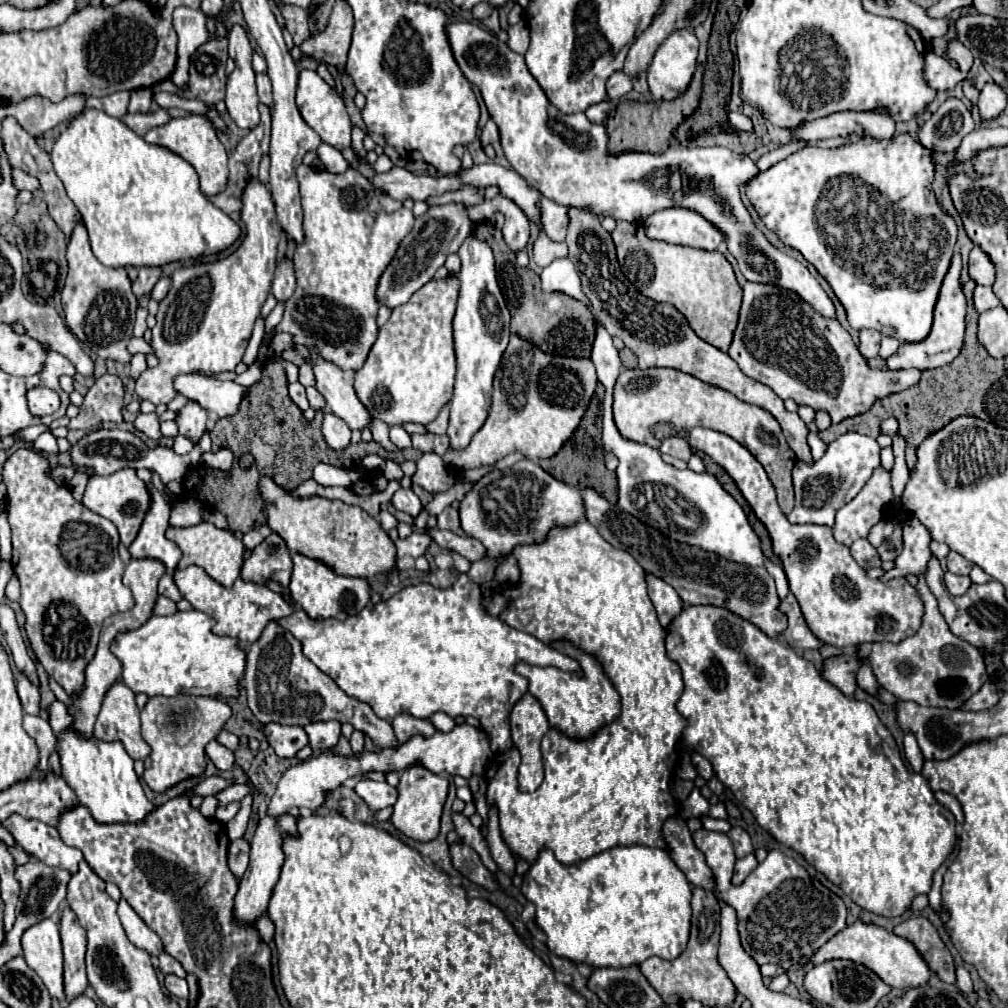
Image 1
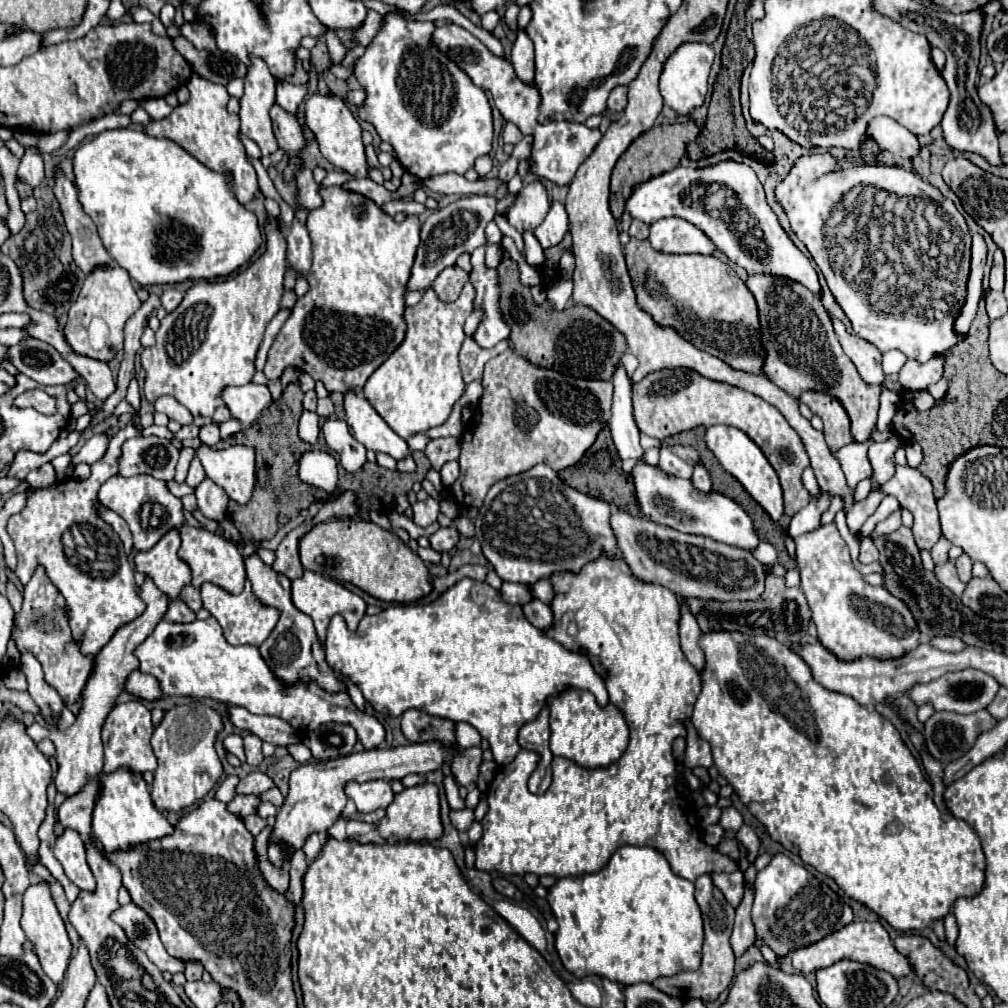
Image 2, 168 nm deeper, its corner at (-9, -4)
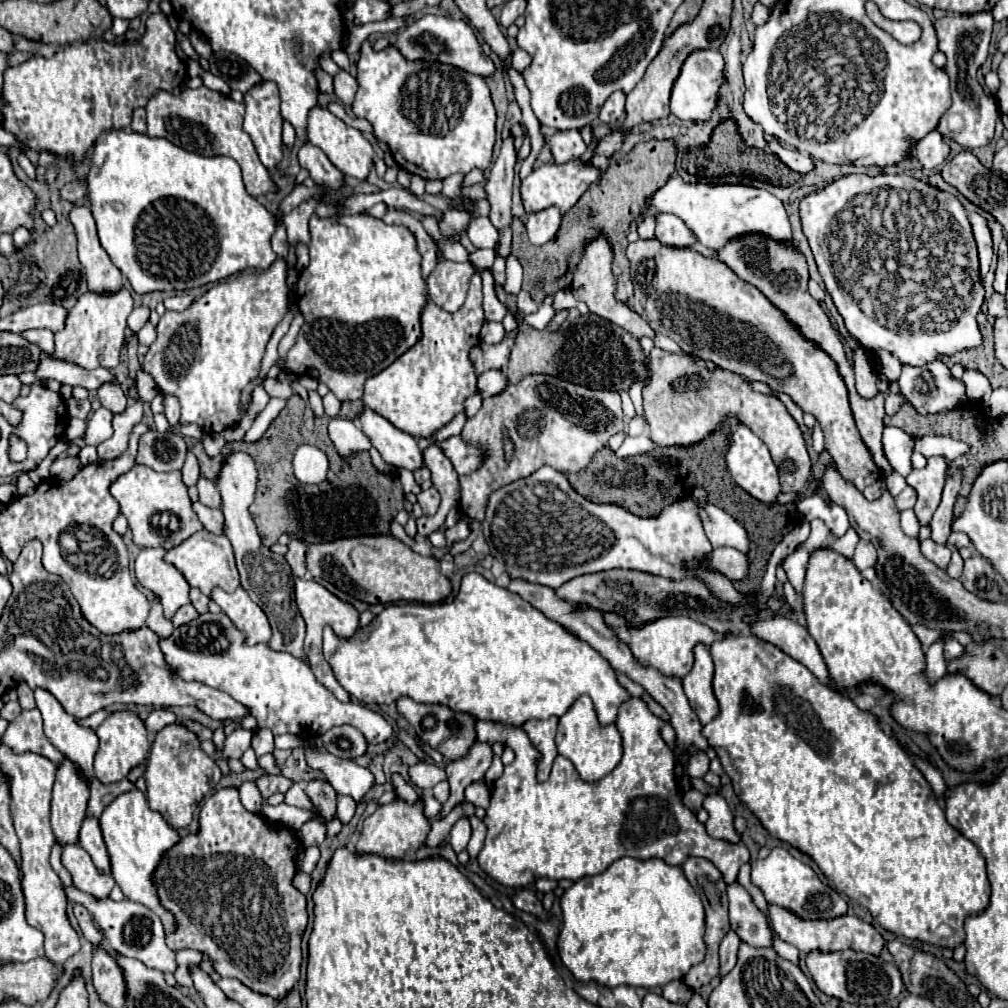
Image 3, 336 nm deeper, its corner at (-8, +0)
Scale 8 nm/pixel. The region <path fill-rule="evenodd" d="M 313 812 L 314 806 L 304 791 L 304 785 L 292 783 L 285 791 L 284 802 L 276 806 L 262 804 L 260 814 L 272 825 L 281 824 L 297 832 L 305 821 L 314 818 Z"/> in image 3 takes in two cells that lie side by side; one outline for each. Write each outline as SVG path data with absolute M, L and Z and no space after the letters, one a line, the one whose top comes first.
M292 783L290 788L285 791L284 802L286 805L308 809L309 812L314 812L313 803L304 791L304 785L299 783Z
M281 802L280 805L271 806L268 803L262 804L261 816L265 817L270 824L281 824L294 832L299 831L305 821L314 818L314 814L308 809L302 809Z

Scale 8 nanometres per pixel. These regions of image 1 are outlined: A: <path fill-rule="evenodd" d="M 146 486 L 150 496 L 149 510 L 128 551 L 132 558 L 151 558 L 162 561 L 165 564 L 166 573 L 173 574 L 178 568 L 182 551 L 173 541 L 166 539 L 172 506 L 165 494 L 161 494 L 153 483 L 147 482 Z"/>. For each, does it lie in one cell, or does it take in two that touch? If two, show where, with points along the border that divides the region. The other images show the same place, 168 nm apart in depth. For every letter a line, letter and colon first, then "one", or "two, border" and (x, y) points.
A: one

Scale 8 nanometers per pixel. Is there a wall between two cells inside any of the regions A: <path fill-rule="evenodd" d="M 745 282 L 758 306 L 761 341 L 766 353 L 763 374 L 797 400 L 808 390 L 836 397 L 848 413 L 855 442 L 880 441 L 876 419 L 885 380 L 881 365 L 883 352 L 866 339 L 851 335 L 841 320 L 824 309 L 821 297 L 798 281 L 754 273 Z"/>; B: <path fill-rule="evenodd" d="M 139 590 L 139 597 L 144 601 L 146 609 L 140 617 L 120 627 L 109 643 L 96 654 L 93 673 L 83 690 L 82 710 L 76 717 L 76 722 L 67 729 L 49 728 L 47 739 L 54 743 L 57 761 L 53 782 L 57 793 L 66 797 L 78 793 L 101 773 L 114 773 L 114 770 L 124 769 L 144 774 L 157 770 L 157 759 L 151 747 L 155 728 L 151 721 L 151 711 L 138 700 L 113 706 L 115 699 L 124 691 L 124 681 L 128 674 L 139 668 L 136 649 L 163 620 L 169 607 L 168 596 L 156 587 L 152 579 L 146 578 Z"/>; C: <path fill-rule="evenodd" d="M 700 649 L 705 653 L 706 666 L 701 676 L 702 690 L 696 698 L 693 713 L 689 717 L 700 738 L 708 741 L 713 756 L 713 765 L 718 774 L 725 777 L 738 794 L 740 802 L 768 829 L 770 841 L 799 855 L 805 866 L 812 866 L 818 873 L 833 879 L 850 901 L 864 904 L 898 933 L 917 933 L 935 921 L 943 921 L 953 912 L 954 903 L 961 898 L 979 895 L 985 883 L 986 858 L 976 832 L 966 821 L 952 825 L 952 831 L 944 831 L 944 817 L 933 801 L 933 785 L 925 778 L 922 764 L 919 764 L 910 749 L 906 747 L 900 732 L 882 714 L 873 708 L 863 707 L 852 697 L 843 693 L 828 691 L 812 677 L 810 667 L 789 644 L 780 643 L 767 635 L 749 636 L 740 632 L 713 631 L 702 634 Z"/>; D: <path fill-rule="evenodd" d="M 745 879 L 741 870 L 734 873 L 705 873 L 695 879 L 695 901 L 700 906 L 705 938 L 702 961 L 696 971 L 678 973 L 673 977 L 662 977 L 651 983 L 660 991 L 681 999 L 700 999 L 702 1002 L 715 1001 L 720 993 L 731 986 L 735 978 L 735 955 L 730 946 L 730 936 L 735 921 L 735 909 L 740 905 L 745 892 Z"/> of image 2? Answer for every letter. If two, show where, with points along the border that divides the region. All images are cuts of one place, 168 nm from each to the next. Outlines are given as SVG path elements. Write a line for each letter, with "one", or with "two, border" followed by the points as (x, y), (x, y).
A: two, border (829, 314), (841, 349), (855, 367), (857, 374), (867, 384), (882, 386)
B: two, border (113, 706), (108, 711), (100, 732), (103, 772)
C: one
D: two, border (711, 873), (713, 884), (734, 910)

